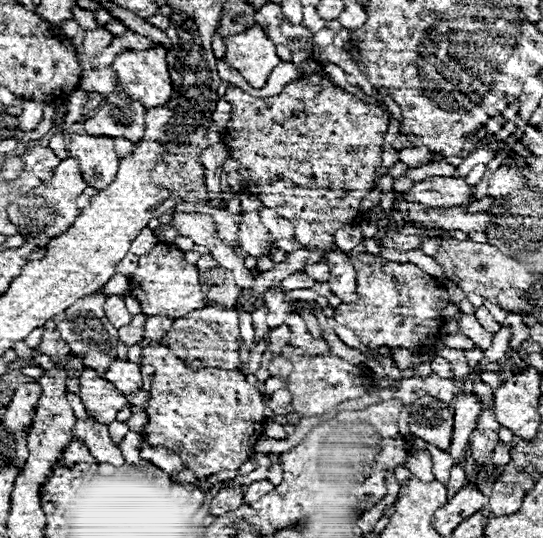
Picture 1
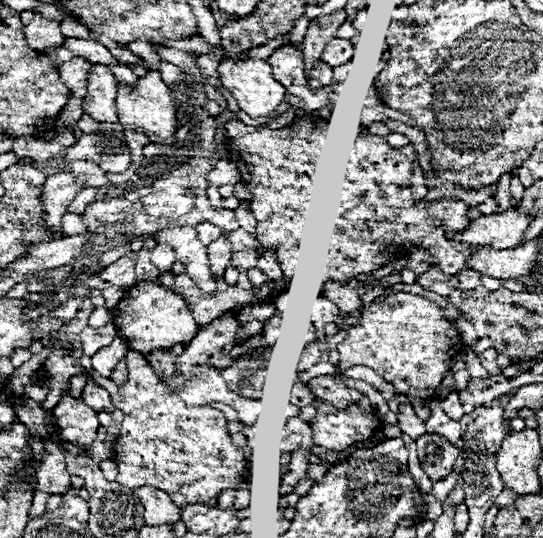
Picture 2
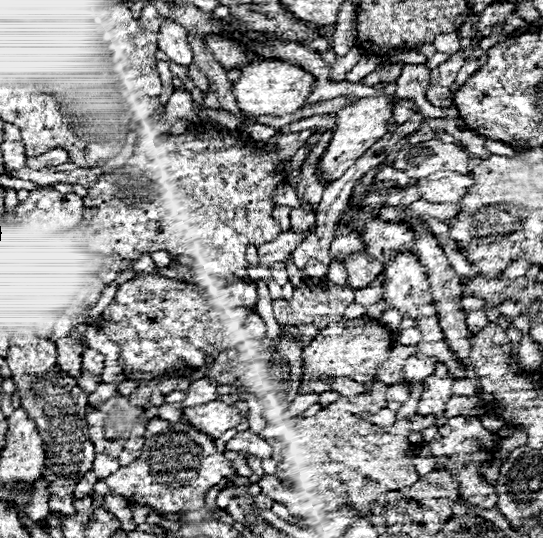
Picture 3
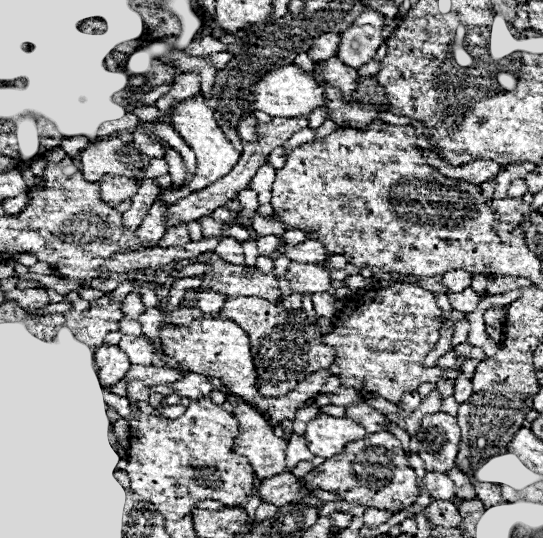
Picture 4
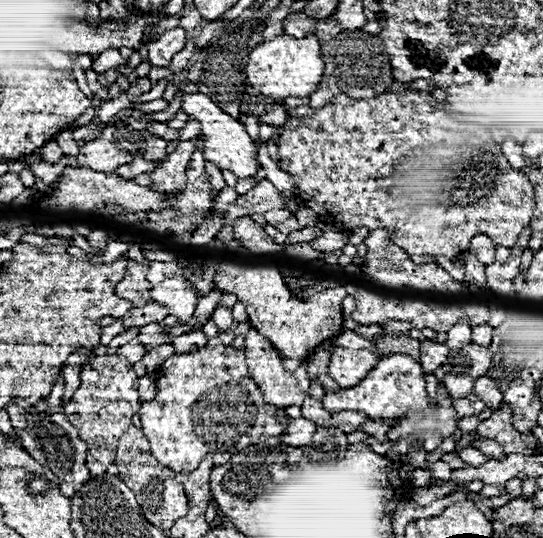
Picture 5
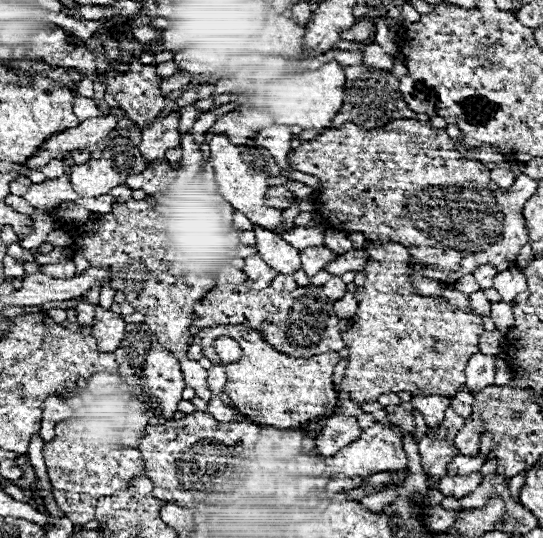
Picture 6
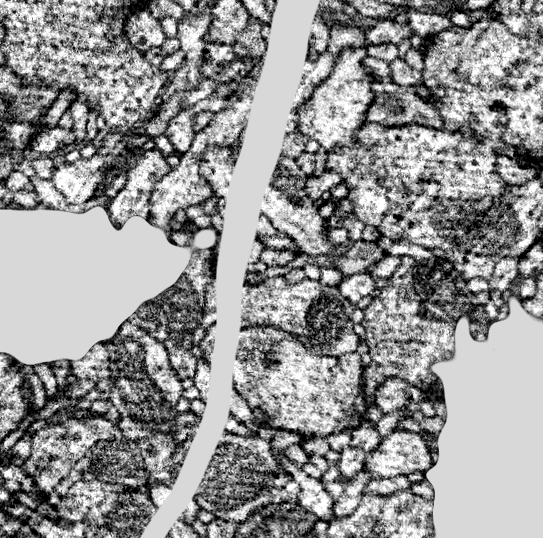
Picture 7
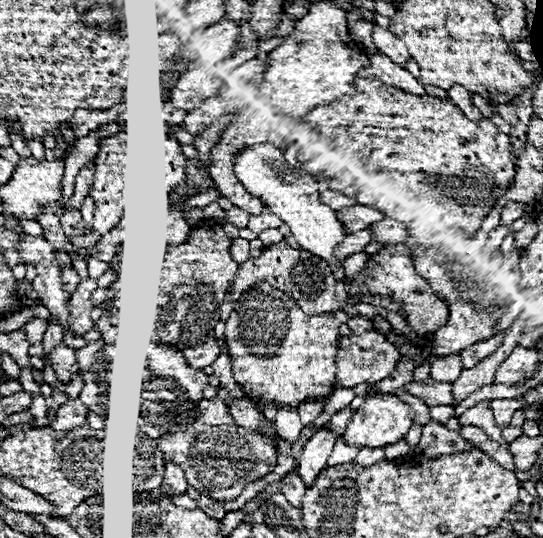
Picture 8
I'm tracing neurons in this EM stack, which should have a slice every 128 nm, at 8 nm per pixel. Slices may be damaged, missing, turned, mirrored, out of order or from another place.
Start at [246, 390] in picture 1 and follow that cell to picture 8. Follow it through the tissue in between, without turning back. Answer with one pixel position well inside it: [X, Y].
[222, 461]

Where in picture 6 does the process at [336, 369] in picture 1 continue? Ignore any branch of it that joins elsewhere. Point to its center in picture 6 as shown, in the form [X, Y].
[341, 430]

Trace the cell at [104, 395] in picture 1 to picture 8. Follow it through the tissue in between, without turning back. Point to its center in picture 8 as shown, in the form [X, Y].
[66, 467]

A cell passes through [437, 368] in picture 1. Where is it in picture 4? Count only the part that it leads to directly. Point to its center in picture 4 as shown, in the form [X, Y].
[463, 390]

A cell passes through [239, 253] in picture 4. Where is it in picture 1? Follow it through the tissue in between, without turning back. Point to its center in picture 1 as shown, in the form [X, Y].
[214, 157]

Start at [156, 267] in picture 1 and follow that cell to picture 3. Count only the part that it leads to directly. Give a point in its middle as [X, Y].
[351, 349]

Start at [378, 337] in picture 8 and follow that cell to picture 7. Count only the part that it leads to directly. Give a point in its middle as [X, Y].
[394, 394]

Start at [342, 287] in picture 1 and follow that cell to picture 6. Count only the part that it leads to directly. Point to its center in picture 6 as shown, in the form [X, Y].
[281, 258]

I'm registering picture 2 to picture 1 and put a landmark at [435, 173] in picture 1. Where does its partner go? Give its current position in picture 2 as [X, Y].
[454, 214]

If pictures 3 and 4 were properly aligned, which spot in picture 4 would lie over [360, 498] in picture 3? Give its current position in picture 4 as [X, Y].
[175, 495]

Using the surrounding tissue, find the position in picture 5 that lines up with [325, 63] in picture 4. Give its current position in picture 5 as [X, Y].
[307, 29]

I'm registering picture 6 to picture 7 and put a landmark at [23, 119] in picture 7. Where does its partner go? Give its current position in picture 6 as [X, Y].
[32, 122]

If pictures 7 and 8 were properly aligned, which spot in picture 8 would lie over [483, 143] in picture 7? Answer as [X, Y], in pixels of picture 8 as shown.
[449, 97]

